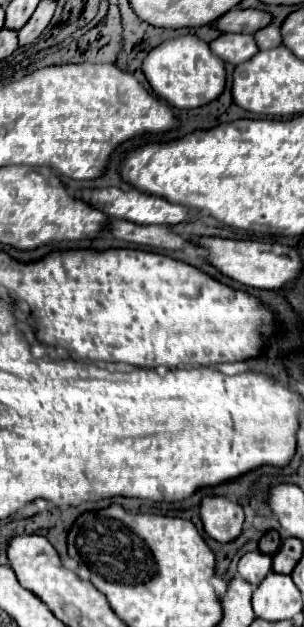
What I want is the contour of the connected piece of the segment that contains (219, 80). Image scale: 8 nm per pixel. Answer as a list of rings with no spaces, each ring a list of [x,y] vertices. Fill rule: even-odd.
[[[178,36],[152,48],[142,62],[142,72],[154,94],[158,94],[166,104],[182,110],[198,108],[212,102],[220,96],[226,82],[224,62],[216,58],[210,52],[208,44],[196,36]]]

